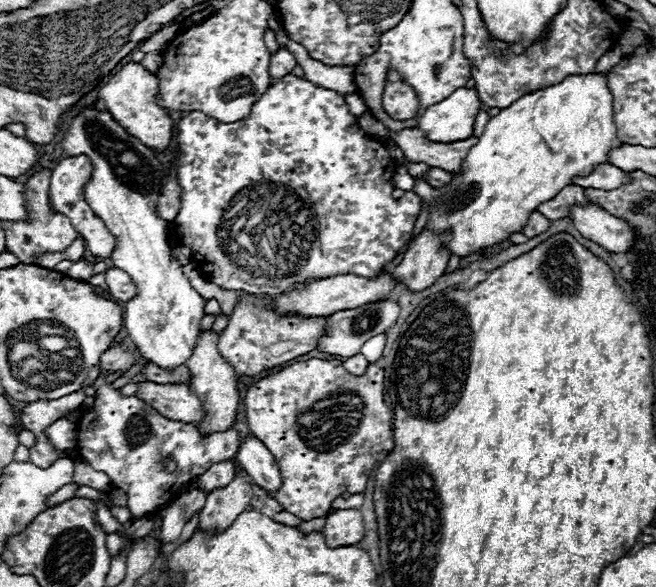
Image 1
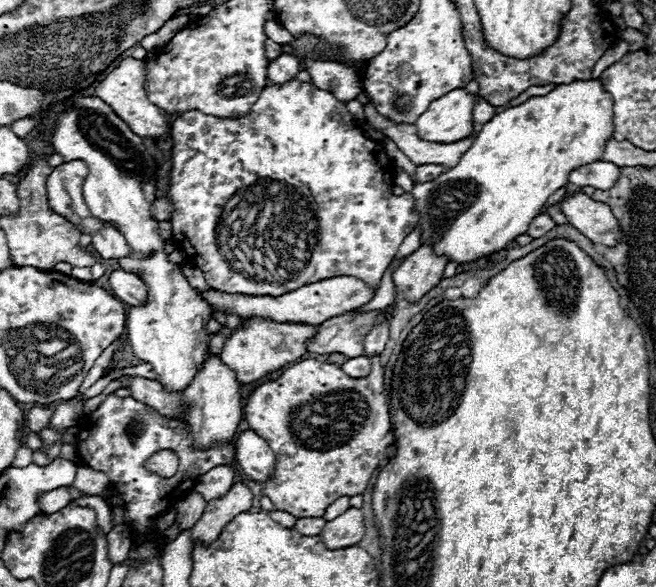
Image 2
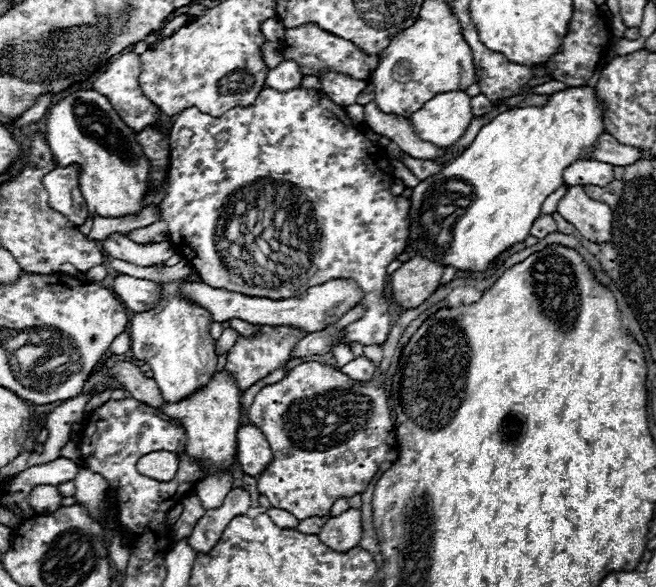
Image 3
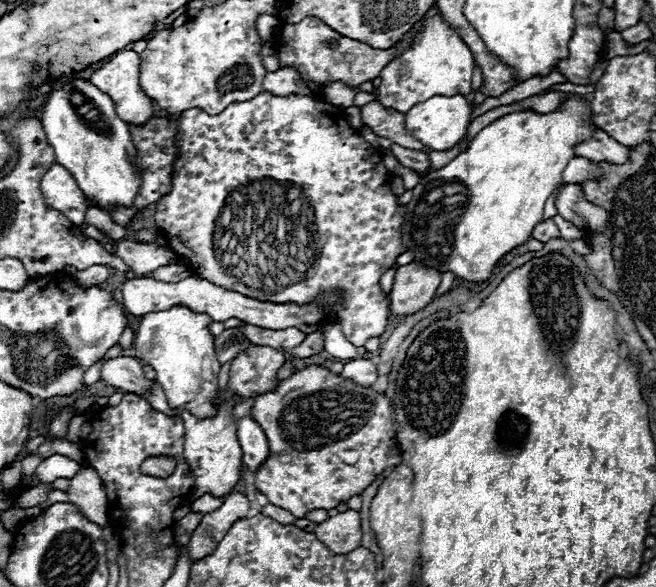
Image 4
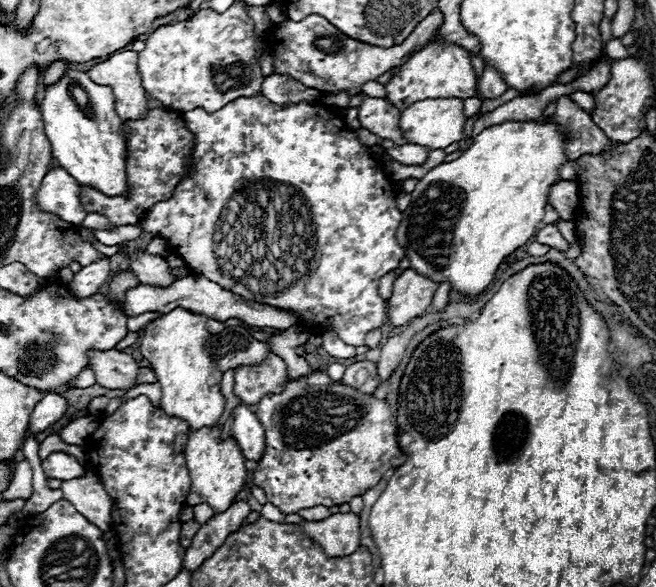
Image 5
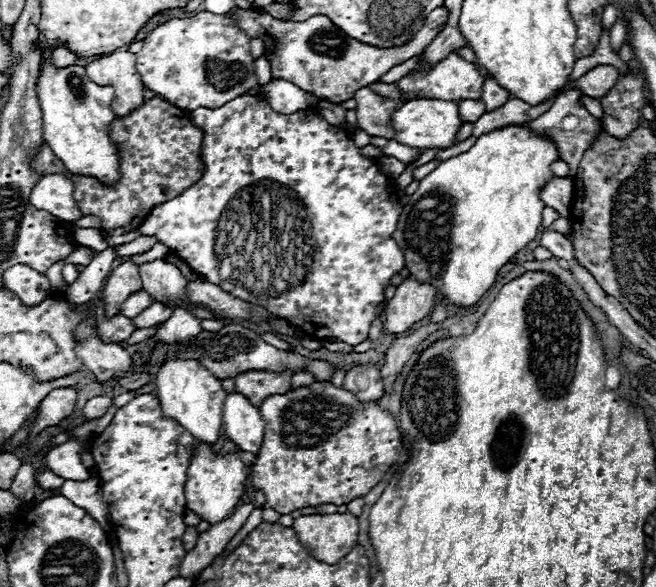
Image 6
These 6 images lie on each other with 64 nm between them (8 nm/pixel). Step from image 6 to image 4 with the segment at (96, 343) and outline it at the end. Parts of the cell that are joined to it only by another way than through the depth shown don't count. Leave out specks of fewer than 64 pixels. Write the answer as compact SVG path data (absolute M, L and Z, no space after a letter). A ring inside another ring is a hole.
M130 356L106 360L102 366L100 378L108 386L116 386L116 388L130 392L130 394L136 394L136 396L144 396L154 386L152 380L144 378L142 364Z

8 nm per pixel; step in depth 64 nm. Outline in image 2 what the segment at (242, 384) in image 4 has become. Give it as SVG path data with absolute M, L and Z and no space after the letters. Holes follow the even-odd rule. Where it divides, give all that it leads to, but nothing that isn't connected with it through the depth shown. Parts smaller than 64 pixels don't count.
M242 318L242 328L232 330L230 338L226 338L220 358L236 372L240 384L254 382L264 374L274 372L306 354L308 342L316 336L316 330L318 326L298 322L274 322L270 318Z

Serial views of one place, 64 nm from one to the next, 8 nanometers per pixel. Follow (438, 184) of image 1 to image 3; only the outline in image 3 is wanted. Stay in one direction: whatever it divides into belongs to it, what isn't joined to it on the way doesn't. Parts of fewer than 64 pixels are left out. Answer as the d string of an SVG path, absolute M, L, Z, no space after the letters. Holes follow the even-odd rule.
M404 154L404 160L402 160L410 170L412 170L412 174L422 182L422 180L426 180L426 178L430 178L430 176L434 176L434 174L438 174L440 170L442 170L442 164L436 164L436 162L432 162L432 160L414 160L414 158L410 158L410 156L406 156Z

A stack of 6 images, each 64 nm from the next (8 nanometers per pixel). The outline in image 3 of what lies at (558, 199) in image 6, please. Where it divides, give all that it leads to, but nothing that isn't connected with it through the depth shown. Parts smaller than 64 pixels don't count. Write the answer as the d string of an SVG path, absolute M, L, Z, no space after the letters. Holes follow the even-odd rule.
M570 186L558 202L558 212L574 224L578 234L594 244L612 242L612 210L586 196L582 186Z

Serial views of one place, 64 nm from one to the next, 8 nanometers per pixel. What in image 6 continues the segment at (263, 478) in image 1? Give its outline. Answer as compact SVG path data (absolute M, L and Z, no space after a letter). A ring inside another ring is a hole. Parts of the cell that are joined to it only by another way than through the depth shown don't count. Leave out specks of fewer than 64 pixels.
M238 392L226 396L222 412L224 432L242 450L258 454L264 440L264 420L260 412Z

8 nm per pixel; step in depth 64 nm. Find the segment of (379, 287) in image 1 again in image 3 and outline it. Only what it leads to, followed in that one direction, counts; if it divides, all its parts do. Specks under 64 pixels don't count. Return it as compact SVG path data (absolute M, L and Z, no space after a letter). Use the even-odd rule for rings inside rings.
M338 278L338 280L328 280L318 286L310 286L304 294L298 298L282 298L282 300L270 300L270 298L258 298L258 296L244 296L238 292L228 292L224 288L210 288L204 282L186 282L184 294L210 310L214 322L224 322L230 318L240 318L250 324L268 324L268 326L296 326L308 332L322 330L326 324L336 322L342 318L350 308L354 308L362 298L364 292L354 280Z

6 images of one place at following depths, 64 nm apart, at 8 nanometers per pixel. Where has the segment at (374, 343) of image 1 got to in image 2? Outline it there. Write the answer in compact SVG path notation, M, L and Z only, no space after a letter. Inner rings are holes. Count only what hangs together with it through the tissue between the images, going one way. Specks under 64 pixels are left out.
M388 324L376 326L364 340L364 354L380 356L384 352L386 342L388 342Z

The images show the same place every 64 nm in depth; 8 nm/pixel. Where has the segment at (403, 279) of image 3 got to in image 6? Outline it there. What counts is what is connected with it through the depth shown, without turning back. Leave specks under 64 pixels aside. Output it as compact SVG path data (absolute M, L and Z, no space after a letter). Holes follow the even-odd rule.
M414 276L404 278L402 284L396 286L394 298L388 300L384 310L386 330L392 334L402 334L426 318L434 306L434 294L436 288L432 284L422 284Z

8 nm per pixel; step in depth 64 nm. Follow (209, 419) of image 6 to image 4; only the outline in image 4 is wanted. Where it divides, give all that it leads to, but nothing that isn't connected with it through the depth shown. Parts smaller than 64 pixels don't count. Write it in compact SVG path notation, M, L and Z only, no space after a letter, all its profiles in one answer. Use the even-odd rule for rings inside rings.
M176 304L168 310L160 310L160 312L148 312L144 316L140 316L138 324L136 324L136 338L134 338L134 350L136 350L136 358L144 360L146 364L150 364L156 372L156 382L162 386L164 396L168 400L168 404L172 408L188 408L192 414L204 418L208 414L214 414L214 400L216 400L216 392L218 392L218 370L220 370L220 362L216 360L216 352L214 352L214 338L210 334L210 324L212 318L208 314L202 312L192 312L190 308Z

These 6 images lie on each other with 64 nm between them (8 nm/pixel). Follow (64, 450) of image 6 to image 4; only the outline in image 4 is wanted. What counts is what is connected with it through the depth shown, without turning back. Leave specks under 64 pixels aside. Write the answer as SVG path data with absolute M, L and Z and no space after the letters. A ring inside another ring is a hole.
M54 454L54 456L50 456L50 458L46 458L46 460L34 470L34 474L32 474L30 478L24 478L22 484L24 484L24 488L30 488L36 480L46 482L46 484L52 484L52 482L58 480L58 478L74 478L74 476L78 474L78 470L80 470L80 464L78 464L78 462L74 462L74 460L66 458L66 456Z

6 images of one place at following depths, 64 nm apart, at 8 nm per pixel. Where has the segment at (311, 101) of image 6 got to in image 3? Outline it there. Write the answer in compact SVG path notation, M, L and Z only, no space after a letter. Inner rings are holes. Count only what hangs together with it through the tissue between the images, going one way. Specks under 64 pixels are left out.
M282 60L276 68L268 70L266 86L284 92L284 90L300 86L300 80L302 80L302 74L300 74L298 64L294 60Z

